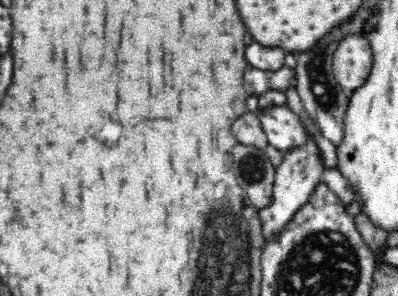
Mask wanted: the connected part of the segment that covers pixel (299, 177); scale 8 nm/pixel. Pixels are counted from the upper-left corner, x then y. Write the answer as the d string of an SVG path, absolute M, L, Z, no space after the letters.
M306 130L304 144L296 145L284 152L283 160L275 166L275 180L273 183L272 203L264 209L259 209L260 221L262 222L263 234L266 239L274 239L280 229L294 217L294 213L305 203L319 186L322 172L326 169L321 158L321 151L314 139L314 134Z

